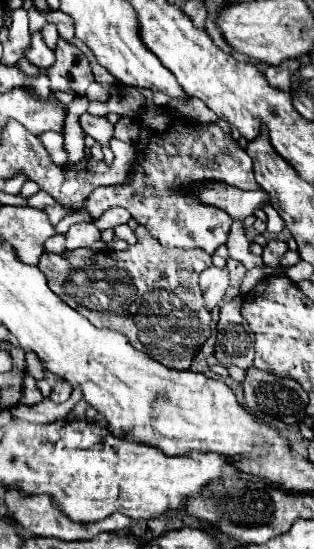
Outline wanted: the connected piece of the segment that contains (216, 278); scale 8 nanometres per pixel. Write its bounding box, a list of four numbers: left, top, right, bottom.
[200,266,230,310]

